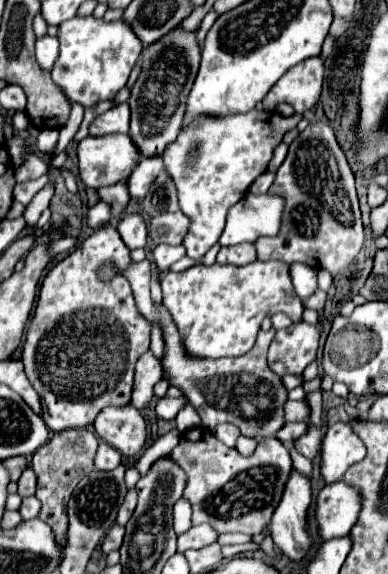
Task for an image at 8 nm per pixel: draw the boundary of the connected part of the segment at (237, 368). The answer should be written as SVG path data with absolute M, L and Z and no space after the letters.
M148 260L132 262L124 270L124 276L132 286L140 314L146 316L150 322L158 322L162 326L164 340L166 340L166 348L164 348L166 378L170 380L172 386L178 386L184 392L186 400L190 400L196 406L202 418L202 426L212 430L222 422L230 422L240 428L242 436L254 438L258 442L264 438L274 438L276 432L284 426L284 402L288 400L288 390L282 384L282 378L278 378L278 374L274 374L266 362L266 352L274 338L274 330L268 332L260 330L254 348L244 356L220 358L220 360L190 358L182 350L180 334L170 314L166 314L166 308L156 306L150 298L150 262Z

